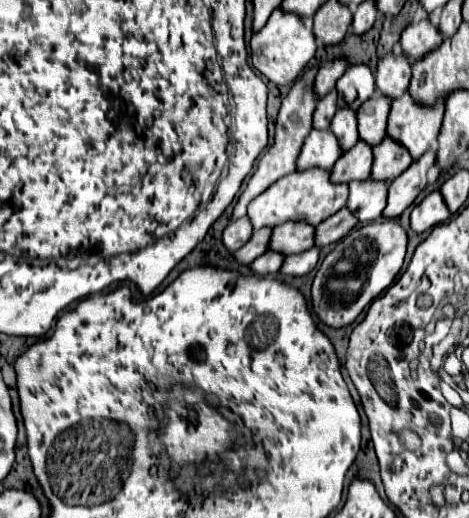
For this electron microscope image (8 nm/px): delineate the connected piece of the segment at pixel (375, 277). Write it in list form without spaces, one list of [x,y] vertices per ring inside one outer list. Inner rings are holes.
[[[392,219],[374,221],[360,229],[350,231],[326,255],[312,281],[312,309],[316,317],[340,329],[356,321],[356,317],[386,289],[400,273],[406,255],[406,231]]]

